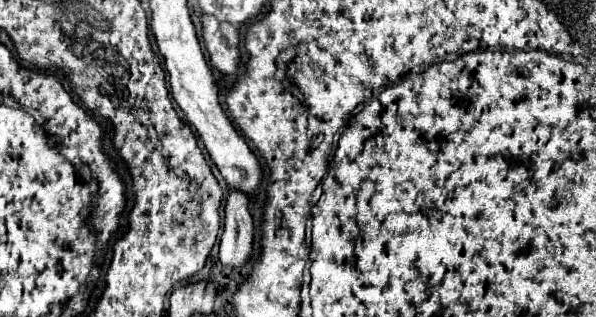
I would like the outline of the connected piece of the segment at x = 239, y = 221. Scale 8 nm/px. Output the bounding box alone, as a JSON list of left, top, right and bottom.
[220,190,254,266]

